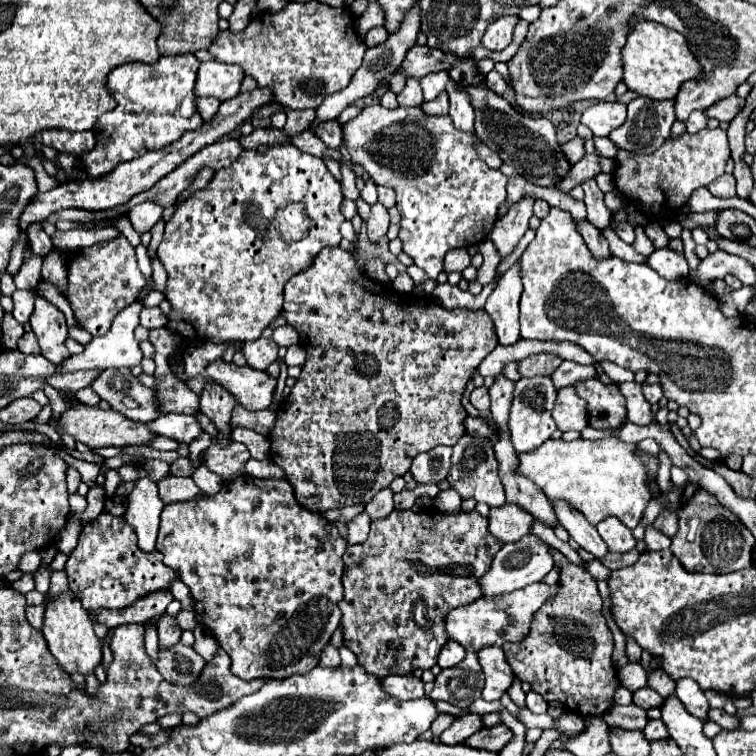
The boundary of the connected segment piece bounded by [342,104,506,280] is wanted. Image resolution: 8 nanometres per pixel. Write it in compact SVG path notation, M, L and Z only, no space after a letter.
M380 104L364 106L360 114L342 124L346 148L376 184L388 184L396 190L396 208L402 216L398 238L404 244L404 252L414 258L414 264L426 272L430 280L436 280L444 270L444 256L452 248L476 246L488 238L498 208L506 198L506 176L500 170L492 170L476 156L472 144L476 136L454 128L450 116L426 116L420 108L382 108Z

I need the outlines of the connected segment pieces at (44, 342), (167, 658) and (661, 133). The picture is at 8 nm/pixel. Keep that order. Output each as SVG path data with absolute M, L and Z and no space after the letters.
M32 288L34 292L34 312L30 316L30 326L34 334L38 336L42 356L48 358L50 362L58 364L68 358L68 350L64 346L64 340L68 338L66 334L66 318L64 314L48 302L38 288Z
M176 644L168 650L160 650L160 660L156 664L164 680L168 680L170 684L182 684L182 686L190 686L192 682L196 682L204 666L206 666L204 658L196 654L194 648L184 644Z
M638 96L628 104L626 122L616 128L608 138L632 152L654 152L670 136L672 122L676 120L674 100L652 100Z

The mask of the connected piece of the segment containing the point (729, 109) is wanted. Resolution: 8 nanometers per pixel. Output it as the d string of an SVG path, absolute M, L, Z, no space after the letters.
M734 94L734 96L730 96L730 98L724 98L724 100L716 102L716 104L712 104L710 108L706 108L706 112L708 112L710 118L718 118L720 122L732 122L734 116L736 116L742 108L744 108L744 100Z

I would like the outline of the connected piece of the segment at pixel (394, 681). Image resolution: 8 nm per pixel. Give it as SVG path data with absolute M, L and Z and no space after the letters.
M390 674L380 678L380 686L386 694L398 698L398 700L412 700L412 698L422 698L424 696L424 684L420 678L406 674L406 676L398 676L398 674Z

